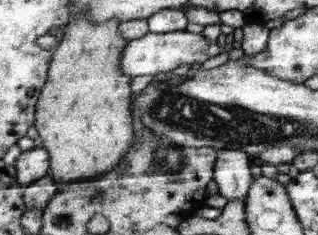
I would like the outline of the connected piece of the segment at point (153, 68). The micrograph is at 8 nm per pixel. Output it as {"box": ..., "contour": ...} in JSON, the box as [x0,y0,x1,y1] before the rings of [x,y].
{"box":[121,30,222,77],"contour":[[[188,30],[170,33],[152,33],[149,31],[146,35],[130,40],[126,44],[121,57],[121,70],[130,77],[156,75],[174,71],[180,65],[189,64],[191,67],[197,67],[204,61],[220,55],[220,53],[222,53],[222,47],[216,42],[210,41],[202,33],[191,33]]]}

